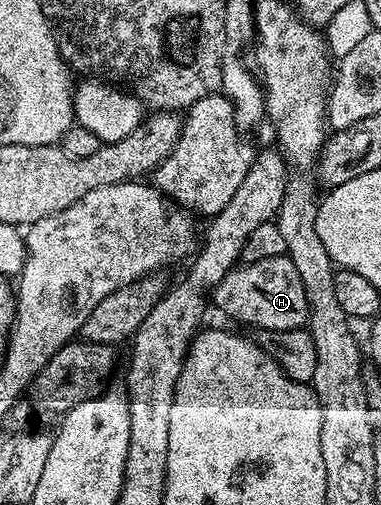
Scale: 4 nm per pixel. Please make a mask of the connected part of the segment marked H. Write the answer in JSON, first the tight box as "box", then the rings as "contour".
{"box":[212,254,310,333],"contour":[[[289,254],[235,266],[213,287],[212,303],[228,318],[247,323],[250,327],[259,327],[263,333],[305,328],[310,318],[304,281],[300,281],[300,273],[296,273],[296,265],[292,265]]]}

